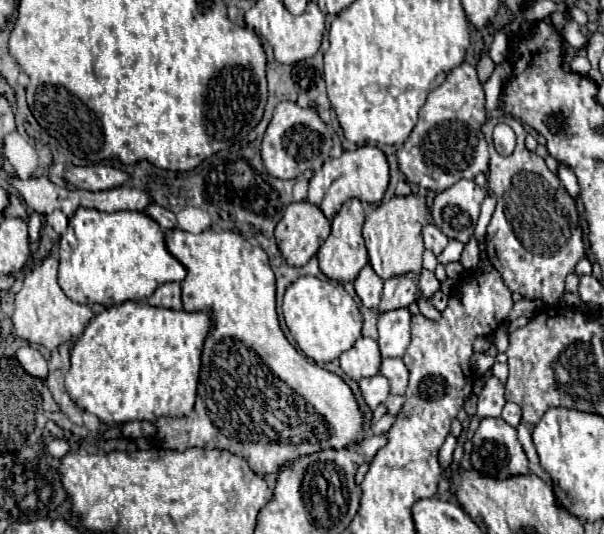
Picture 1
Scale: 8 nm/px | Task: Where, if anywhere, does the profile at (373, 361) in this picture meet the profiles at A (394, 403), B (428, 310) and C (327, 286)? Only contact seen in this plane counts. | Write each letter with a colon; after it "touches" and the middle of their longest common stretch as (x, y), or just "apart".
A: apart
B: apart
C: touches (351, 346)

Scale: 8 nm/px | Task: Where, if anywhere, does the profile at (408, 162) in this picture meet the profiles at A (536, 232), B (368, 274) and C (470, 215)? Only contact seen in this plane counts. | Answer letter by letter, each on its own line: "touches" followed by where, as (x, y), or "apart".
A: touches (486, 144)
B: apart
C: touches (453, 185)

